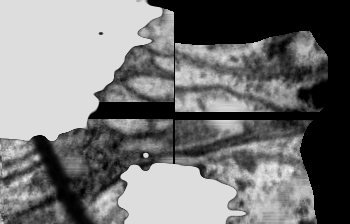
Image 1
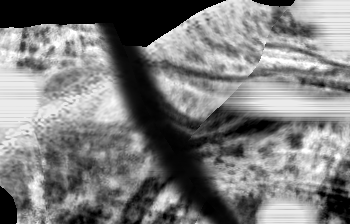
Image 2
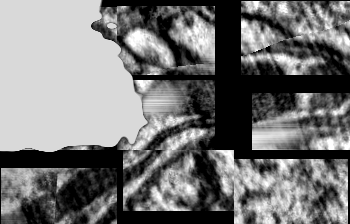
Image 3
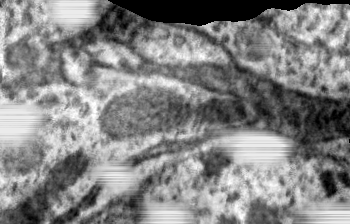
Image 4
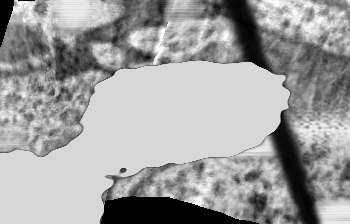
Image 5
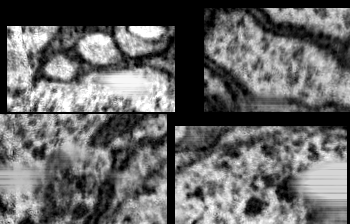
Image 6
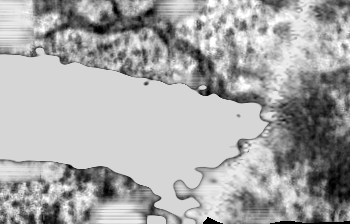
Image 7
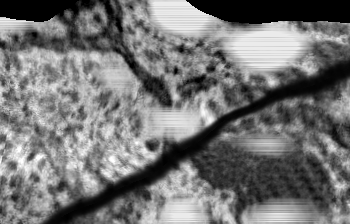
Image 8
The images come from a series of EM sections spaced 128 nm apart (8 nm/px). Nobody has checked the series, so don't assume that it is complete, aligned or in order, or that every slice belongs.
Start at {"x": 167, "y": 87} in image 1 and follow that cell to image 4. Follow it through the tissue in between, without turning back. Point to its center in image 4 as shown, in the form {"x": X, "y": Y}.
{"x": 116, "y": 54}

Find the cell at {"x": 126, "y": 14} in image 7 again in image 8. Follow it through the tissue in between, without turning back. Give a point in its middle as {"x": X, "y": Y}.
{"x": 91, "y": 20}

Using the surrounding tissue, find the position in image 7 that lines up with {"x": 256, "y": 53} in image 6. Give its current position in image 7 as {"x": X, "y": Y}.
{"x": 251, "y": 37}

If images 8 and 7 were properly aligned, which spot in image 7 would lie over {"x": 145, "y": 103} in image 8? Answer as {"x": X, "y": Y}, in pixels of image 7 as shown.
{"x": 175, "y": 67}

